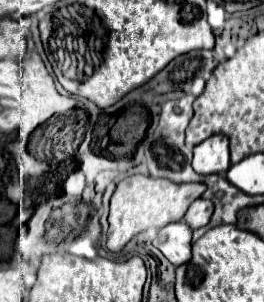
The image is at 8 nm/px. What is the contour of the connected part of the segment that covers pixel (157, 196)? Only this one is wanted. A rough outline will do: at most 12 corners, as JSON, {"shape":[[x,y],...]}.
{"shape":[[128,176],[108,214],[110,252],[182,220],[204,184]]}

